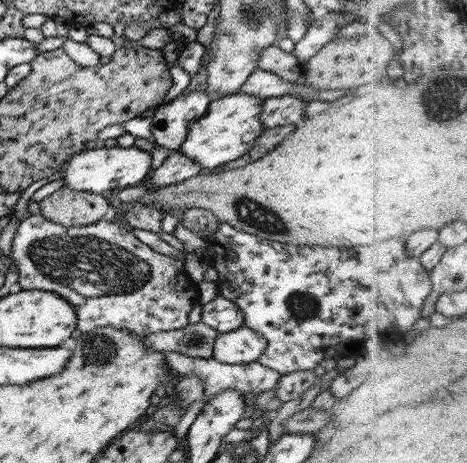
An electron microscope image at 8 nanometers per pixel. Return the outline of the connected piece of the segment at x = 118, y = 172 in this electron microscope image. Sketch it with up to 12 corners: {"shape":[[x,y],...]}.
{"shape":[[137,147],[69,157],[63,185],[105,194],[139,184],[151,169]]}

